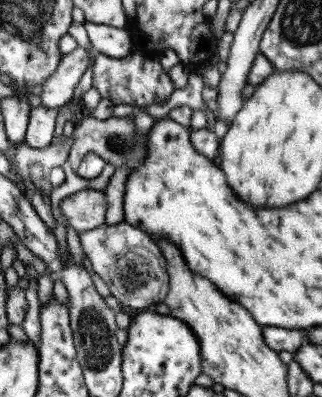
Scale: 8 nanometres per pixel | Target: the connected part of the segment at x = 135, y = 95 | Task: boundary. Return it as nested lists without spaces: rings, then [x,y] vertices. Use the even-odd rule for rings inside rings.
[[[133,53],[121,59],[113,59],[97,54],[91,67],[91,85],[100,97],[109,99],[113,104],[125,104],[135,108],[159,104],[166,101],[174,90],[168,75],[163,72],[155,56]]]

